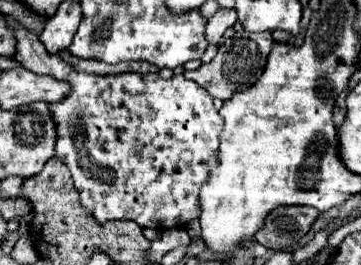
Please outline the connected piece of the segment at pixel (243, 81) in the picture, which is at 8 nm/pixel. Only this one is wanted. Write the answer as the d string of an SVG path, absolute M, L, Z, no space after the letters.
M242 29L242 31L236 31L234 35L230 35L222 43L222 47L218 49L218 55L210 63L204 63L196 71L184 71L184 77L202 85L212 97L230 99L232 91L246 89L248 85L252 85L262 75L270 49L272 49L272 33L270 31L248 33Z

